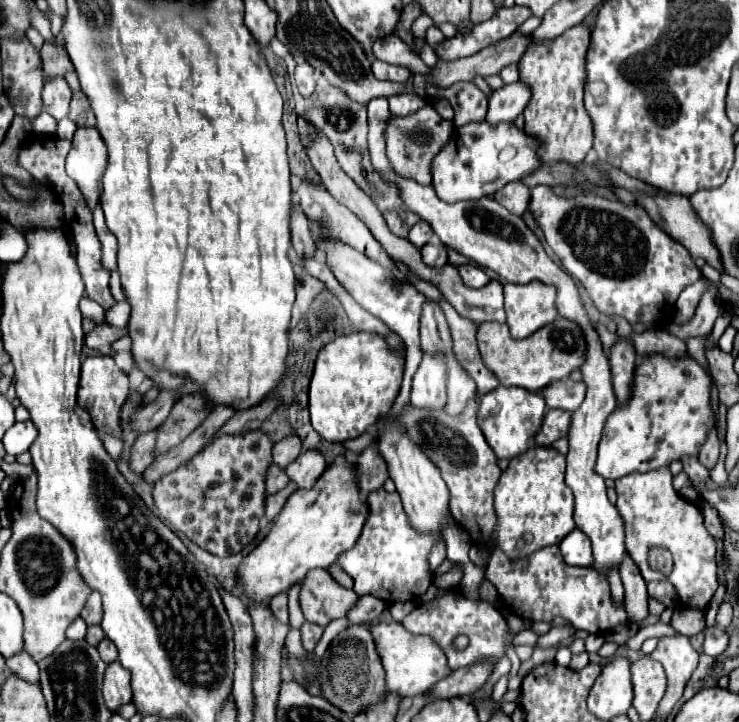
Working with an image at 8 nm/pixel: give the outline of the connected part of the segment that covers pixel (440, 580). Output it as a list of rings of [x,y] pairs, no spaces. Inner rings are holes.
[[[456,563],[456,565],[454,565],[454,569],[450,569],[448,573],[440,575],[440,577],[436,575],[436,577],[434,577],[434,583],[436,583],[436,587],[452,589],[452,587],[458,587],[460,579],[462,579],[462,567]]]

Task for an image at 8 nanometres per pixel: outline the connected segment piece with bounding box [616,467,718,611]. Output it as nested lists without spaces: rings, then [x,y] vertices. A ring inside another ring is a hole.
[[[668,467],[648,473],[632,473],[616,481],[618,493],[618,511],[626,523],[626,551],[638,565],[644,581],[662,581],[662,573],[648,567],[648,549],[660,545],[670,549],[674,557],[674,569],[670,581],[678,591],[678,597],[684,605],[706,611],[714,591],[718,589],[716,581],[716,543],[714,537],[704,527],[704,517],[698,505],[686,501],[672,487],[672,473]]]

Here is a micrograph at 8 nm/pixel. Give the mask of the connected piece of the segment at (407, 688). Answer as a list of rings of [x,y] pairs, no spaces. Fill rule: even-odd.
[[[380,621],[370,625],[376,651],[382,659],[386,671],[386,685],[390,691],[396,691],[400,697],[412,697],[428,691],[432,683],[450,675],[450,667],[446,663],[446,655],[440,647],[436,647],[434,639],[428,635],[412,635],[402,623],[396,621]]]

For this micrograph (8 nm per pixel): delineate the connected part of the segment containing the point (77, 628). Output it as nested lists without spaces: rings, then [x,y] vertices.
[[[78,617],[70,627],[68,627],[68,639],[72,639],[72,641],[76,641],[76,639],[84,639],[86,637],[86,623],[84,623],[84,619],[82,617]]]

